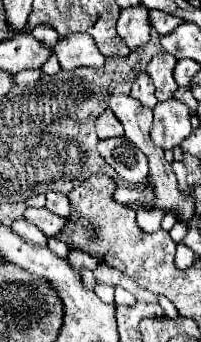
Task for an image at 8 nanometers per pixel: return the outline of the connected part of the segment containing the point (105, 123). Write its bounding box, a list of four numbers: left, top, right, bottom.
[95,109,125,139]

